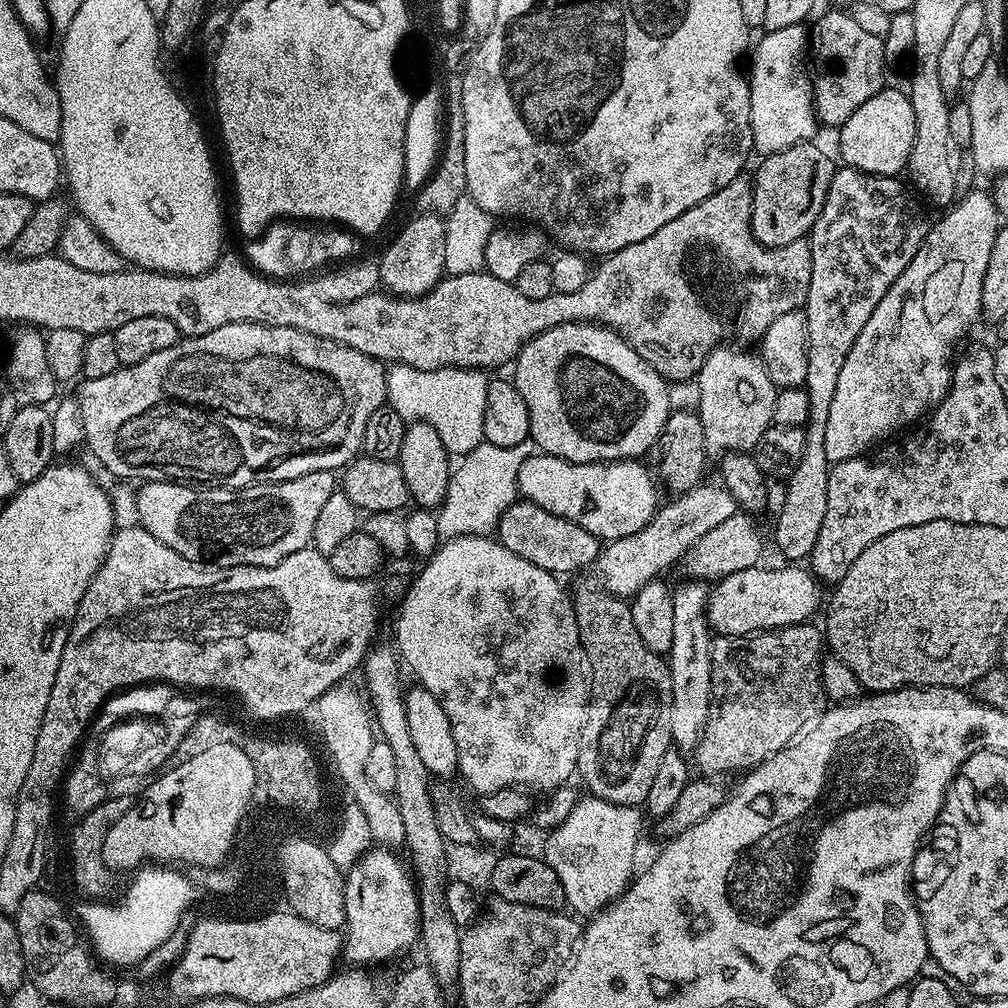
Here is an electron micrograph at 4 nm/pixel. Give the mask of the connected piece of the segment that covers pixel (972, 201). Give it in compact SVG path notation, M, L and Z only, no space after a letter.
M965 191L941 215L945 216L929 227L921 248L896 279L894 286L886 290L886 298L878 302L878 310L870 314L870 322L862 326L858 342L854 342L850 354L846 354L838 387L834 389L830 418L826 418L824 449L829 465L873 451L874 446L896 434L891 432L912 426L907 424L914 423L923 412L924 415L931 413L948 393L948 387L952 384L952 365L958 352L956 343L967 334L968 327L982 316L982 282L986 278L986 266L990 266L994 238L1002 227L1000 211L994 206L991 195L987 191L976 191Z

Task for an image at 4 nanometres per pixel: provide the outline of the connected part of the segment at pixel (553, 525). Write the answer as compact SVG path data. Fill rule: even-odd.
M520 498L511 504L500 516L495 535L506 550L514 550L526 562L534 562L534 566L542 566L542 570L553 574L560 572L580 572L583 568L591 569L600 556L601 537L582 530L574 522L562 518L558 514L550 514L542 510L534 502Z

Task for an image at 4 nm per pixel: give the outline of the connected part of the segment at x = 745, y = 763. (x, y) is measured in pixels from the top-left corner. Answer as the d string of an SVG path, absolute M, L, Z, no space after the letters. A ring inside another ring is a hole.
M805 622L771 628L769 632L753 632L751 636L717 635L713 639L710 710L694 753L695 767L697 764L705 777L720 778L725 775L723 772L747 773L788 747L825 711L820 665L826 656L826 636L814 625Z

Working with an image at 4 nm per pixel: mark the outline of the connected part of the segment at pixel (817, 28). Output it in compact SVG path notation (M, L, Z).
M847 11L828 12L825 16L815 17L816 25L810 28L810 64L812 60L812 101L816 107L816 119L821 125L829 124L832 130L840 125L866 102L866 98L874 98L886 86L884 80L884 42L881 37L870 34L865 28L859 27L858 22Z

